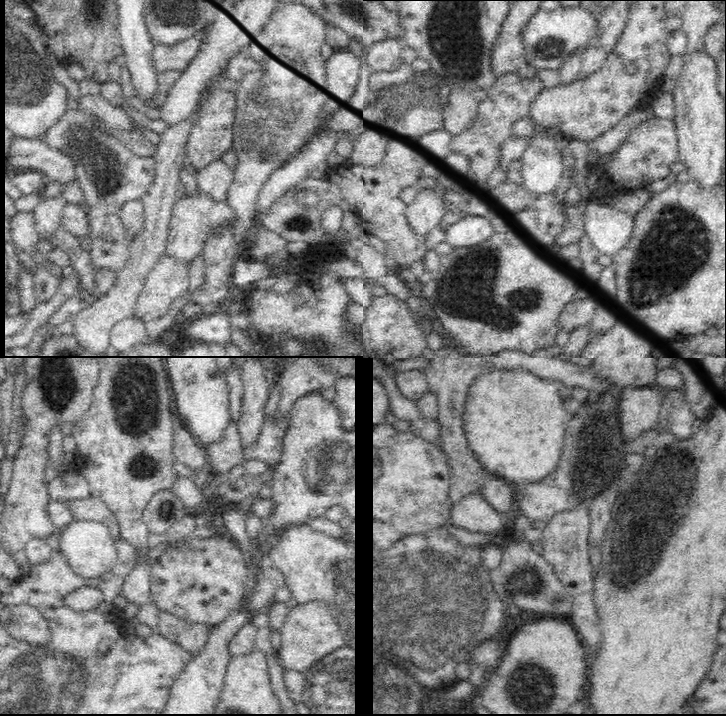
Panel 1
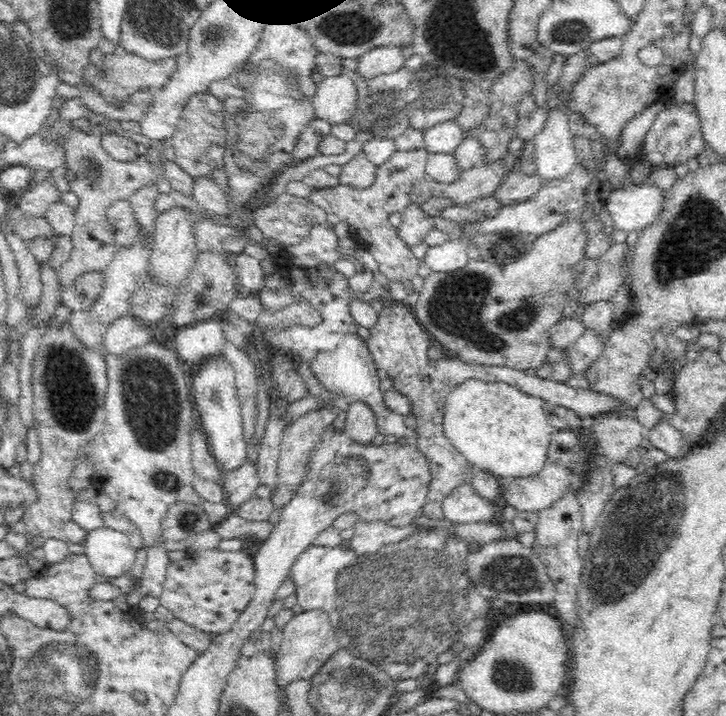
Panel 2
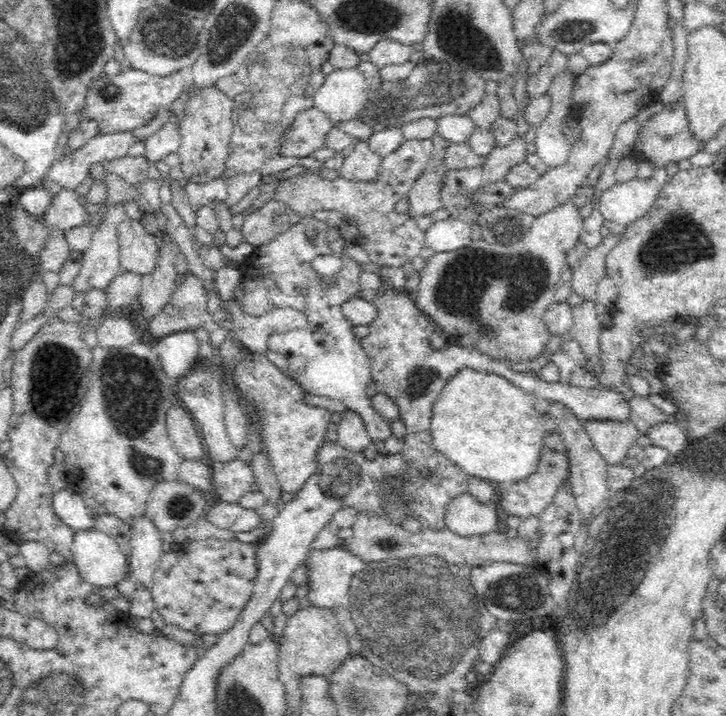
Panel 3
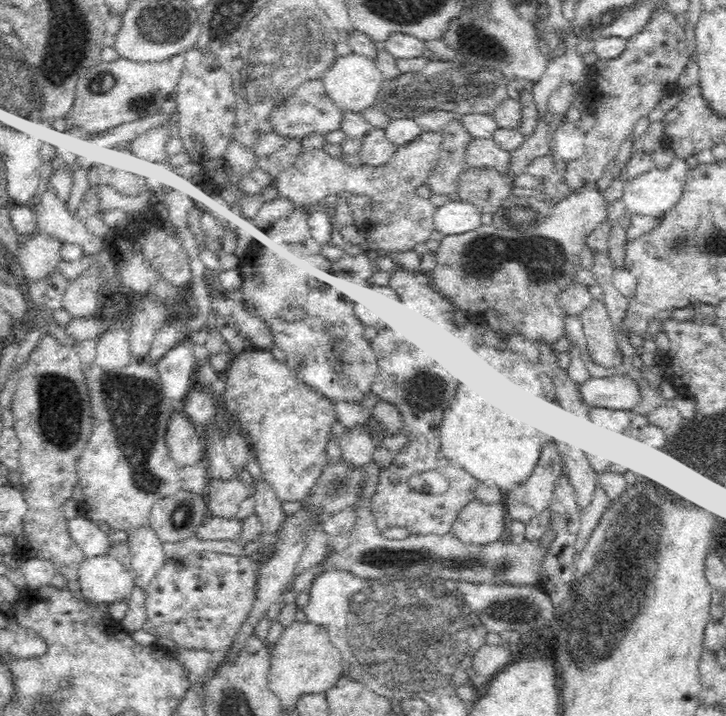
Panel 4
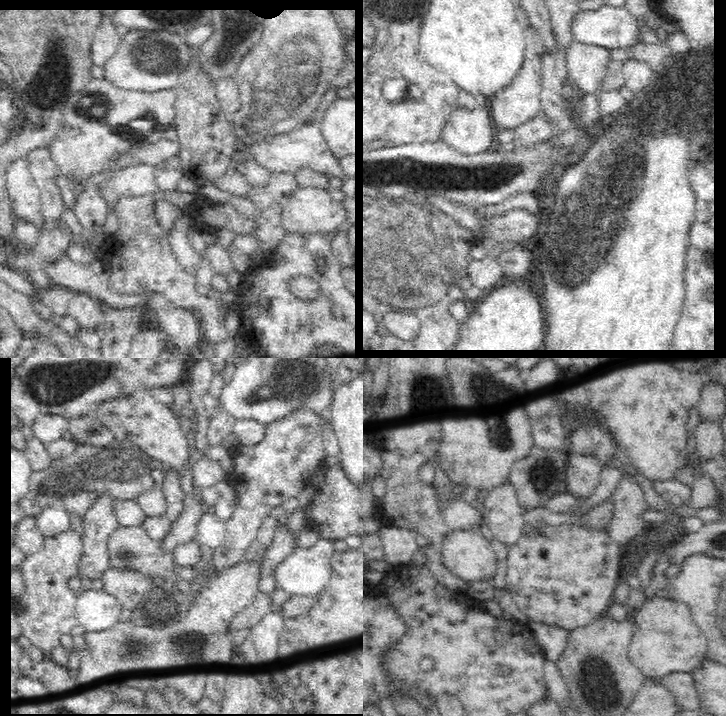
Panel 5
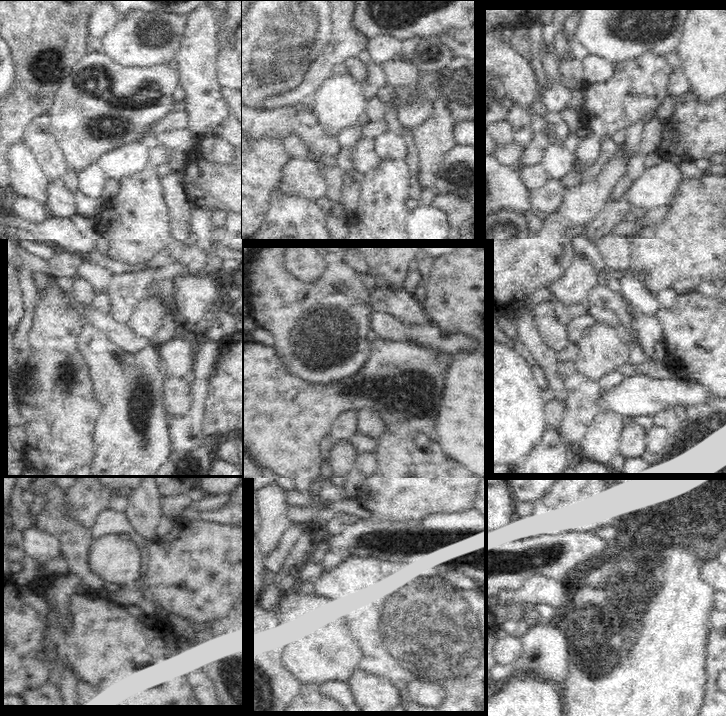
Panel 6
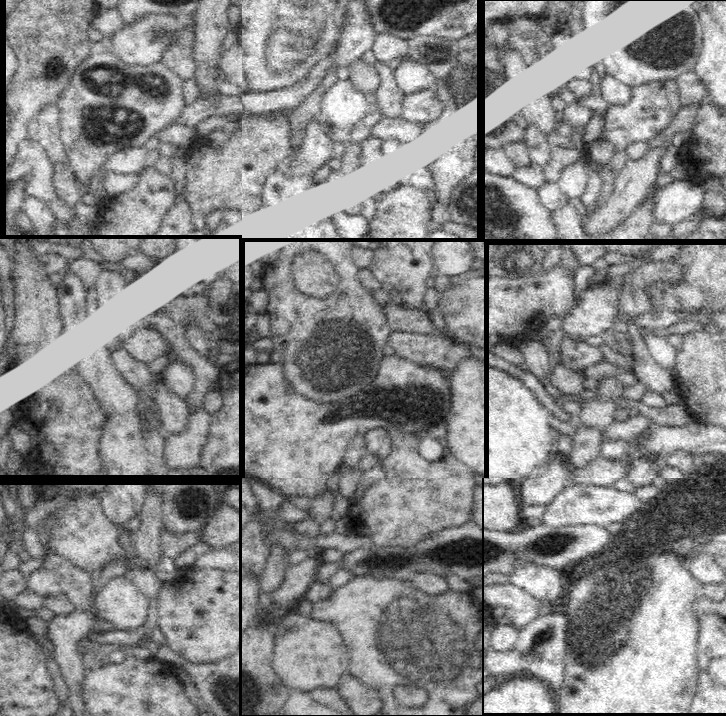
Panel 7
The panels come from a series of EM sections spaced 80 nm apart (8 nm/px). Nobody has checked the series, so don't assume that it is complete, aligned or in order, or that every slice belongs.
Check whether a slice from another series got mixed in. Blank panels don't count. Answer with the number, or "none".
none

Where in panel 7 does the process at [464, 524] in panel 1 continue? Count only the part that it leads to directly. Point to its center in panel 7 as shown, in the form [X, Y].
[497, 507]

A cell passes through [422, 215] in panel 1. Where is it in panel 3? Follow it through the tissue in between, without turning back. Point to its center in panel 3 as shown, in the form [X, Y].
[425, 199]

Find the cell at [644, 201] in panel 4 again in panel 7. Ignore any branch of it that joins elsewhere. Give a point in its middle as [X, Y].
[677, 202]

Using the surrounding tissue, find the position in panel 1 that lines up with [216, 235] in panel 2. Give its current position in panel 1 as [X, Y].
[221, 232]

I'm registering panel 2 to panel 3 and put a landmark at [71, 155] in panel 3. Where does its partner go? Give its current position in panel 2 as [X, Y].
[56, 133]

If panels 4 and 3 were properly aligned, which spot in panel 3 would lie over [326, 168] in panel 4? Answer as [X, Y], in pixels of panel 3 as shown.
[317, 185]

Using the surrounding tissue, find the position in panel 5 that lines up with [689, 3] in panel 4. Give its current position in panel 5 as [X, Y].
[326, 384]

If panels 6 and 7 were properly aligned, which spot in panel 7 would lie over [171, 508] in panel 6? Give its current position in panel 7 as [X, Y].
[177, 550]

